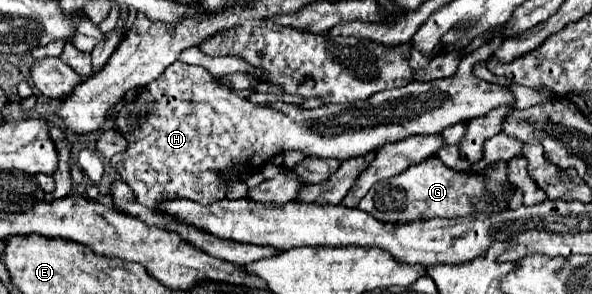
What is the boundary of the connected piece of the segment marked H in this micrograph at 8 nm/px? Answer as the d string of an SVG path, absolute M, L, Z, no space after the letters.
M495 37L493 43L487 43L469 53L453 77L427 83L411 81L405 87L375 93L371 99L365 99L363 103L331 103L319 109L305 109L283 101L277 101L277 105L257 105L251 103L247 97L239 97L233 87L219 83L219 79L211 75L205 67L175 61L171 63L171 67L163 71L163 75L159 75L159 79L147 83L143 91L137 91L133 99L127 101L123 109L115 115L115 129L125 137L127 149L111 157L109 165L131 187L135 199L149 209L159 209L163 203L179 197L207 205L225 199L227 183L231 179L247 179L249 175L259 173L265 163L269 163L275 155L285 151L301 151L305 155L335 157L339 161L345 161L379 149L385 143L401 141L411 135L433 135L435 131L443 131L445 127L451 127L459 121L469 121L473 117L487 115L489 111L501 105L511 109L515 107L515 97L509 89L481 81L471 73L477 61L489 59L493 55L493 51L499 47L499 41L501 39Z

